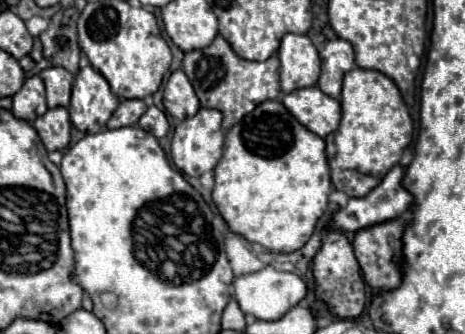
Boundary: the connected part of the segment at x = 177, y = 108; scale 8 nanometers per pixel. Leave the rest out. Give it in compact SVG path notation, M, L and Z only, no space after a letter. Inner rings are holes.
M181 69L175 71L167 81L163 91L163 105L175 119L193 117L199 111L199 101L193 93L193 85L189 85L189 79Z

